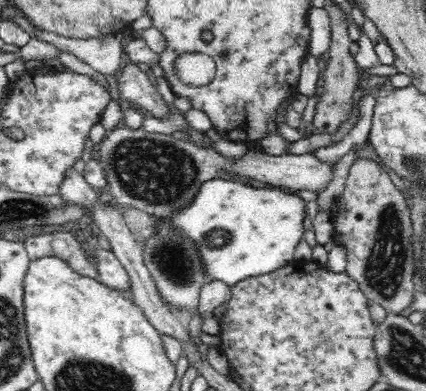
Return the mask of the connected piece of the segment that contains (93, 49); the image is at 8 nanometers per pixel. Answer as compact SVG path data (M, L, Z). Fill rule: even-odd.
M26 18L26 22L32 28L32 34L36 40L48 42L64 54L76 56L80 62L88 64L92 70L112 78L119 74L120 60L122 60L122 37L121 34L104 35L87 39L62 36L54 32L37 28L32 21Z

